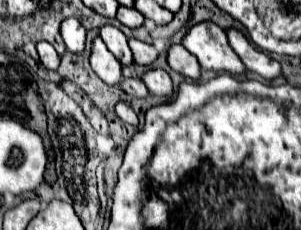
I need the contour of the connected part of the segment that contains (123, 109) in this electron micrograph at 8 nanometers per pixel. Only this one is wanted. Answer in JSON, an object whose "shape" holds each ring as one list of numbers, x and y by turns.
{"shape":[[120,101,118,105,116,105,116,115,124,121,124,123,128,123,128,125,138,125,138,115,132,111,132,107,128,105,128,103,124,103,124,101]]}

